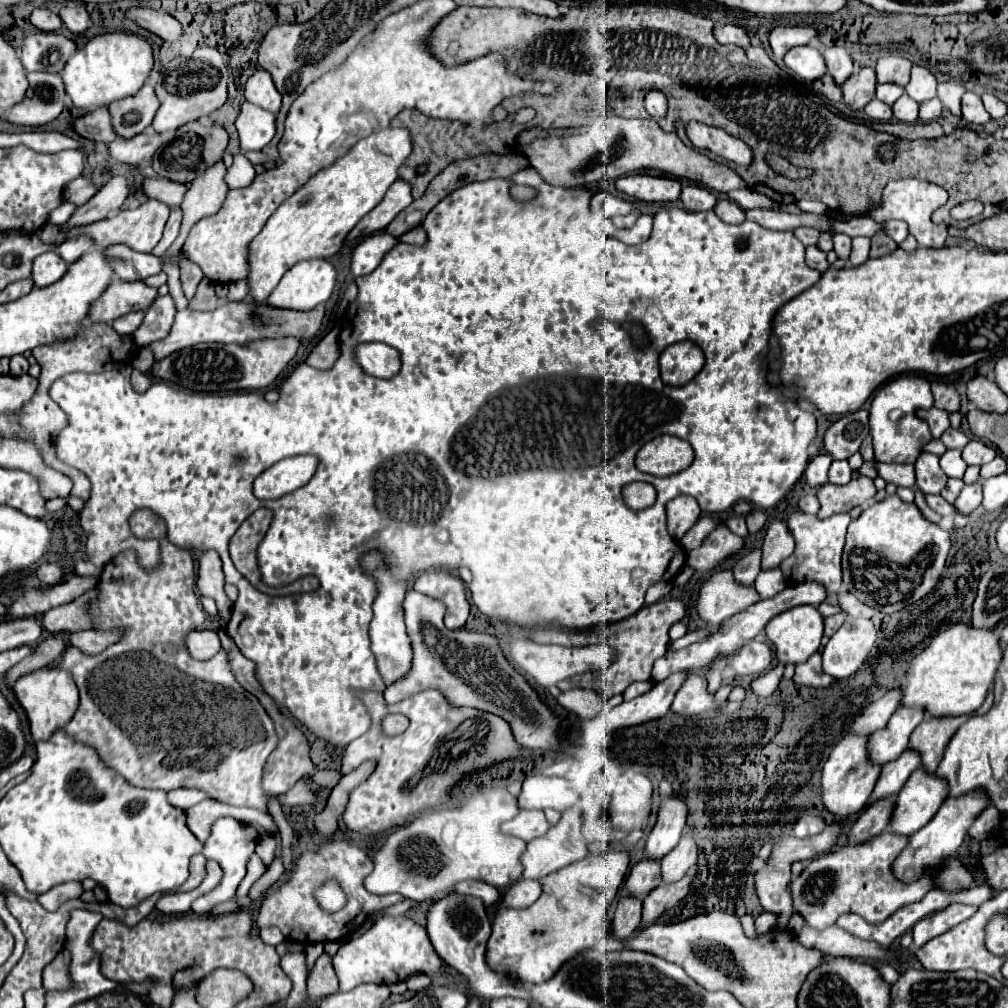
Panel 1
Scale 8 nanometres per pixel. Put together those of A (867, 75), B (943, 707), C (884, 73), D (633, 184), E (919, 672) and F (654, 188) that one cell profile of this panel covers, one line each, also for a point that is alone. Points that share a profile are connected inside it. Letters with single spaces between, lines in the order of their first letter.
A
B E
C
D F

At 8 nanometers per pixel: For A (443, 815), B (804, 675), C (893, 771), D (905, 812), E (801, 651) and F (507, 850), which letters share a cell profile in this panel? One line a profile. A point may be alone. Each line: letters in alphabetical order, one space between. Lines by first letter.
A F
B
C
D
E

